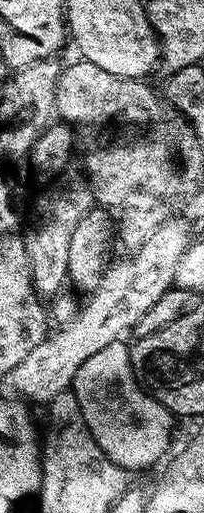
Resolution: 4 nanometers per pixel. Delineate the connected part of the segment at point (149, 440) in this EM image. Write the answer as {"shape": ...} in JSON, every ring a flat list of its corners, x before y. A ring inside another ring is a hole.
{"shape":[[123,340,109,342,105,350,81,362,73,391,77,402,81,402,81,414,85,414,85,422,97,446,105,450,117,467,134,474,138,468,153,467,163,455,166,457,172,451,171,431,177,423,176,417,140,386,131,368,128,345]]}

